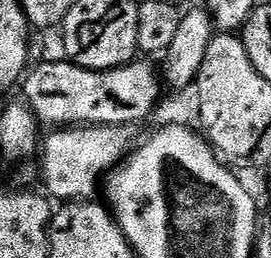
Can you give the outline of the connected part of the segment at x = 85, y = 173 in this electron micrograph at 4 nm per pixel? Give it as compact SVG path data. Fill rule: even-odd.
M138 123L131 125L80 126L52 131L39 150L41 176L48 192L62 201L89 200L103 175L114 168L140 139Z

